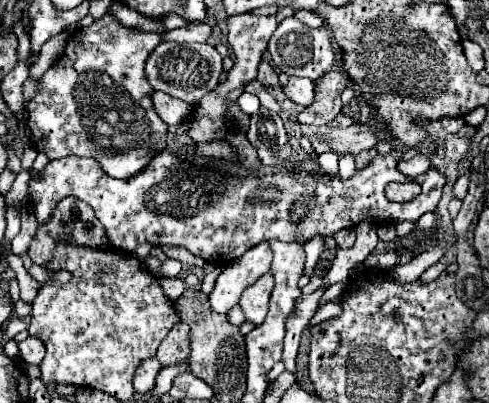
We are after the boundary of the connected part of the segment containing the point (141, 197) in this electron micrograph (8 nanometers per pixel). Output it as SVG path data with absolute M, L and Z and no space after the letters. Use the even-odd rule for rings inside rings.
M162 150L158 156L154 156L154 160L150 162L150 166L146 170L138 172L136 176L132 176L128 180L116 180L116 178L104 174L100 164L92 158L66 156L60 160L50 160L48 166L38 174L38 178L30 178L28 200L34 208L38 224L46 224L54 212L54 204L58 204L64 196L70 196L70 194L78 196L80 200L94 208L96 216L102 216L102 222L104 222L104 228L106 228L106 234L108 234L112 246L122 252L134 252L134 248L140 244L152 244L152 246L174 244L174 246L182 246L182 248L190 250L194 256L200 256L206 262L224 264L224 262L240 258L246 250L254 248L260 242L268 242L274 238L274 240L282 240L282 242L304 244L314 234L322 234L324 238L328 238L342 228L350 228L350 226L354 228L362 218L368 218L372 224L396 222L396 220L416 222L424 212L430 212L438 206L446 178L440 170L430 168L426 174L416 177L416 182L421 186L422 192L414 200L410 200L406 204L390 202L390 200L386 200L384 188L386 188L386 184L402 178L402 174L396 168L398 162L400 162L400 152L396 152L396 150L392 150L384 156L378 154L364 170L358 170L350 180L342 182L340 178L326 178L320 172L318 164L314 164L310 158L306 158L302 162L296 162L292 166L292 172L280 172L280 174L272 174L272 176L250 176L250 178L242 180L240 176L230 172L230 168L222 162L194 158L194 164L190 164L188 160L180 160L176 154L172 154L172 150ZM300 200L310 202L310 214L306 220L302 220L298 226L294 226L288 222L288 216L290 216L294 204Z

